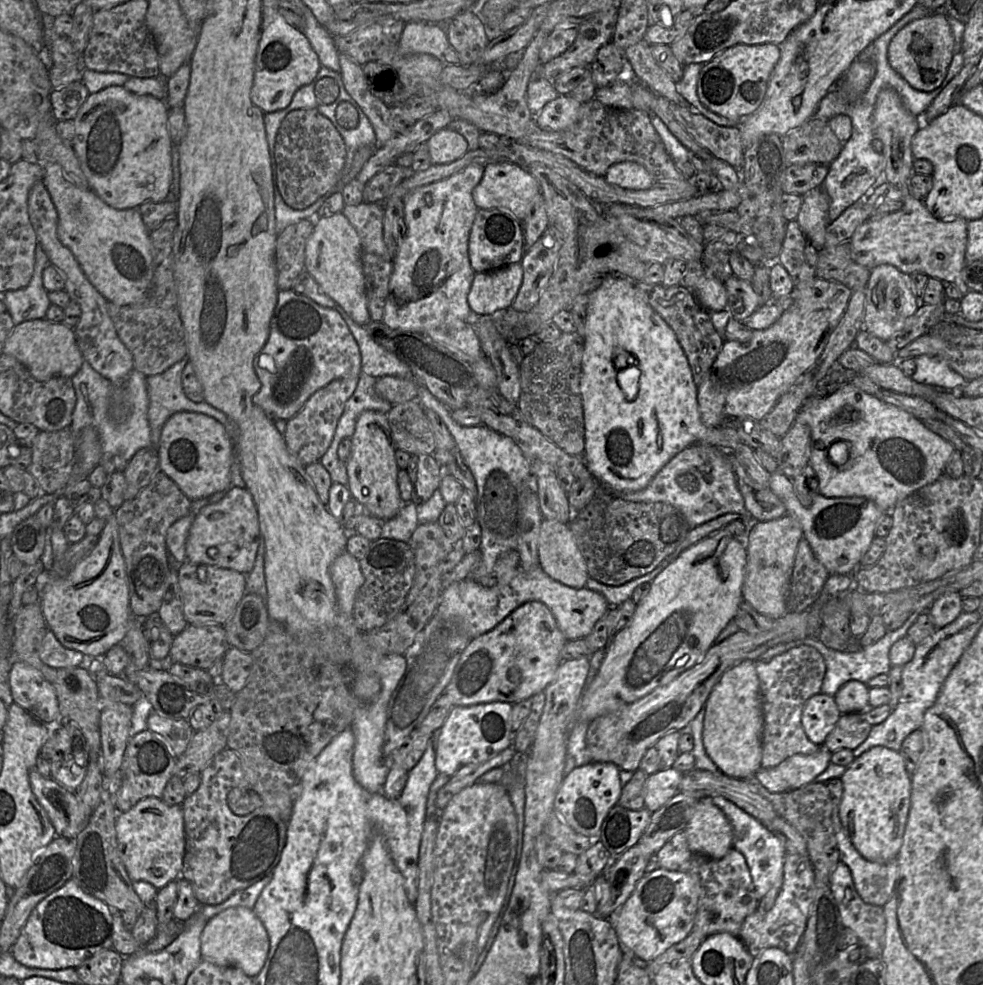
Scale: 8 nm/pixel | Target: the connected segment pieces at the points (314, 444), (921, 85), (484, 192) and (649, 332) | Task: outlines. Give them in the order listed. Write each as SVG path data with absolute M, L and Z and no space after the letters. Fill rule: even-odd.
M359 377L339 378L317 390L304 407L287 421L284 440L289 452L304 466L320 461L329 448L337 422L347 400L358 385Z
M942 14L916 19L905 25L891 40L888 62L914 89L930 92L941 85L954 55L951 27Z
M499 162L485 166L482 179L472 191L472 197L478 209L498 208L509 211L522 220L529 211L531 201L538 193L540 193L540 184L526 168L509 162Z
M608 274L604 280L602 281L601 285L597 287L596 289L592 290L587 294L587 320L586 320L586 330L585 330L585 335L583 337L584 340L584 353L583 353L583 358L582 358L582 371L581 371L581 377L580 377L580 392L582 396L582 406L583 406L583 411L584 411L584 424L585 424L585 450L584 450L584 462L588 468L588 470L591 472L591 474L597 478L601 482L601 486L604 487L604 489L610 489L613 492L637 492L640 490L645 489L651 480L655 477L655 475L674 457L676 456L679 452L684 450L685 448L693 445L693 444L708 444L712 446L719 447L723 450L733 450L735 449L740 443L742 443L738 433L736 430L725 427L722 425L716 426L716 427L710 427L706 426L700 417L700 412L699 412L699 407L698 407L698 400L697 400L697 393L698 393L698 386L695 384L692 376L692 370L689 365L688 359L678 342L678 339L676 337L675 332L672 330L672 328L668 325L668 323L648 304L648 302L645 300L645 296L636 289L634 283L638 281L632 281L624 276L621 275L614 275L614 274ZM628 354L634 354L635 357L638 359L638 367L641 370L641 376L639 380L639 387L638 387L638 392L636 397L633 400L628 400L620 385L618 382L618 367L615 366L614 360L618 355L624 355L627 357Z

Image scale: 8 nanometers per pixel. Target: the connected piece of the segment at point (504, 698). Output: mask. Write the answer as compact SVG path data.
M540 601L522 604L487 633L470 641L463 651L449 684L444 690L453 706L469 706L488 702L518 703L543 692L561 664L560 653L567 639L558 627L551 610Z

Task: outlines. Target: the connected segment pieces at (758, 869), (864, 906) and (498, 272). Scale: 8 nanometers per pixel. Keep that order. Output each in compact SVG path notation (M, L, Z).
M714 796L710 799L724 812L732 825L733 849L739 851L746 859L758 901L771 888L777 887L780 890L783 884L784 861L787 853L782 842L764 824L728 799L722 796Z
M842 861L832 871L830 889L836 899L844 927L850 928L857 935L858 944L866 950L866 958L881 958L886 927L883 907L863 901L855 888L850 868Z
M520 262L485 272L476 272L467 296L468 304L477 314L492 314L508 308L523 280Z

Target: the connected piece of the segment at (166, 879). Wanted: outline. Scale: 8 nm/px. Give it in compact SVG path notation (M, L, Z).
M146 797L116 817L116 836L125 869L133 882L145 881L156 889L180 877L185 851L184 811L181 805L168 805L162 799Z

